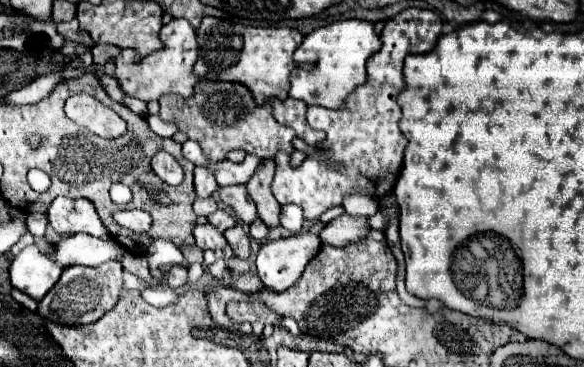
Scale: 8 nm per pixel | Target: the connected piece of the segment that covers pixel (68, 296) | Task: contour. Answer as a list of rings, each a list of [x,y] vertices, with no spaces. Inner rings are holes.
[[[109,260],[101,266],[89,268],[89,266],[69,266],[61,274],[59,282],[45,294],[45,298],[39,302],[39,314],[55,324],[63,326],[79,326],[79,324],[93,324],[97,322],[107,310],[111,310],[117,300],[119,292],[123,288],[123,278],[121,278],[121,264],[117,260]],[[79,304],[91,304],[81,310]]]

